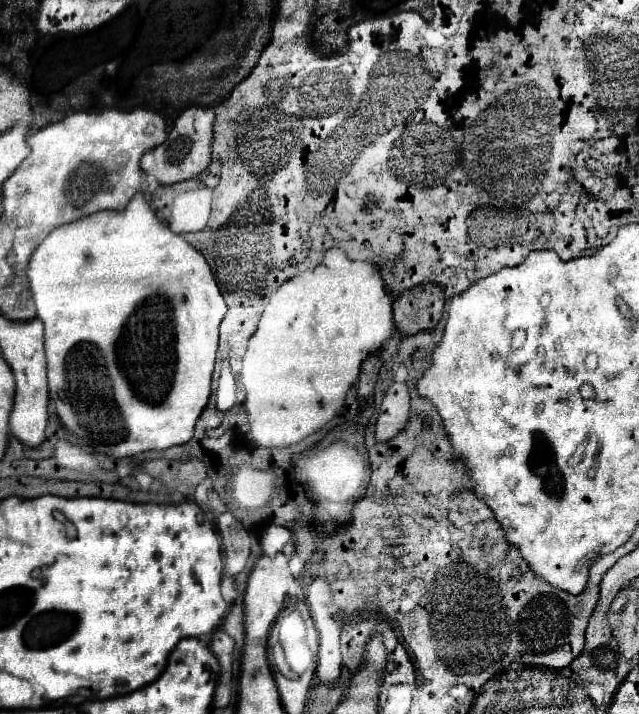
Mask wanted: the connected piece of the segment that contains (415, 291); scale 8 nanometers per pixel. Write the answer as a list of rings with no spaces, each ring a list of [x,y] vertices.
[[[423,282],[411,290],[403,290],[393,302],[395,326],[407,336],[433,330],[441,320],[443,306],[443,288],[435,282]]]

